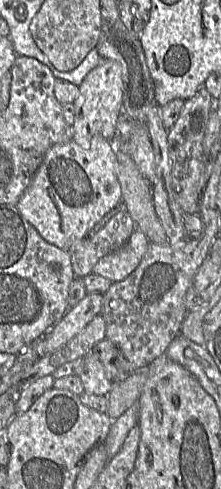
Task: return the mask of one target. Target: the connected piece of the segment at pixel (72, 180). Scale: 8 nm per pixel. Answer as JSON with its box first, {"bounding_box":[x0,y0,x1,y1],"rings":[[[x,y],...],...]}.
{"bounding_box":[16,134,122,251],"rings":[[[100,134],[94,135],[88,146],[80,146],[73,140],[66,143],[59,143],[52,146],[46,153],[44,160],[33,176],[30,184],[24,191],[23,195],[16,204],[17,209],[20,211],[22,216],[38,231],[40,236],[48,243],[57,246],[60,249],[69,251],[69,248],[76,241],[86,237],[92,228],[115,206],[122,201],[121,186],[117,177],[117,151],[111,140],[104,138]]]}

